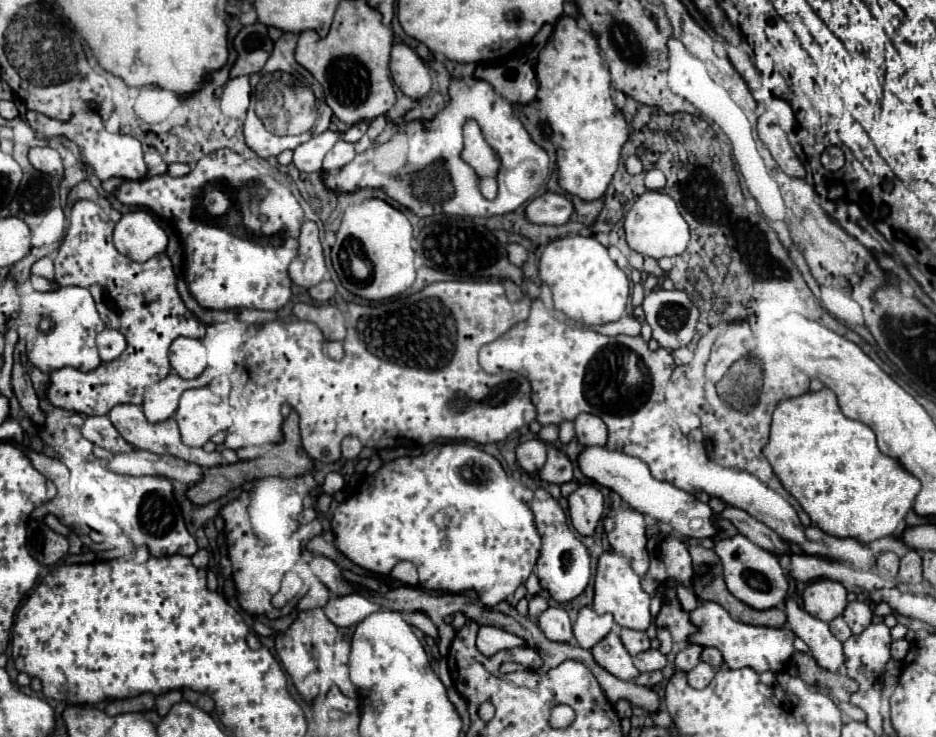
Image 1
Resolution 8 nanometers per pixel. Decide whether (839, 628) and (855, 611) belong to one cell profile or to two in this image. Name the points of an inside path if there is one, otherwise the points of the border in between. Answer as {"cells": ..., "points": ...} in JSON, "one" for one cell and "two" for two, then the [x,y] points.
{"cells":"two","points":[[842,615],[844,617],[844,620],[846,620],[846,622],[848,623],[848,626],[852,629],[853,635]]}

